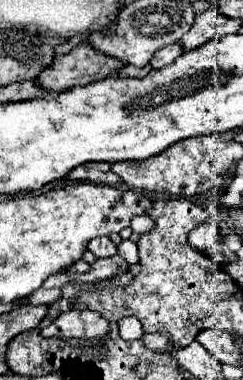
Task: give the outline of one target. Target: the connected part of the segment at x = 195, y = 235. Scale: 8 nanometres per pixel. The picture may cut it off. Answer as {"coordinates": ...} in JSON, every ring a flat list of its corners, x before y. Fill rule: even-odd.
{"coordinates":[[203,223,197,228,193,229,188,236,188,243,192,248,200,251,204,250,204,234,206,232,207,223]]}

